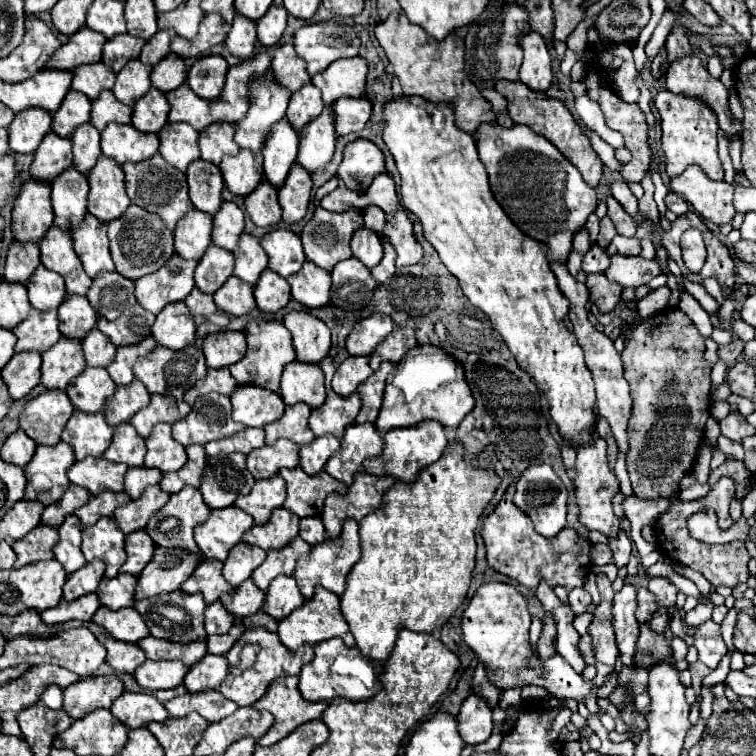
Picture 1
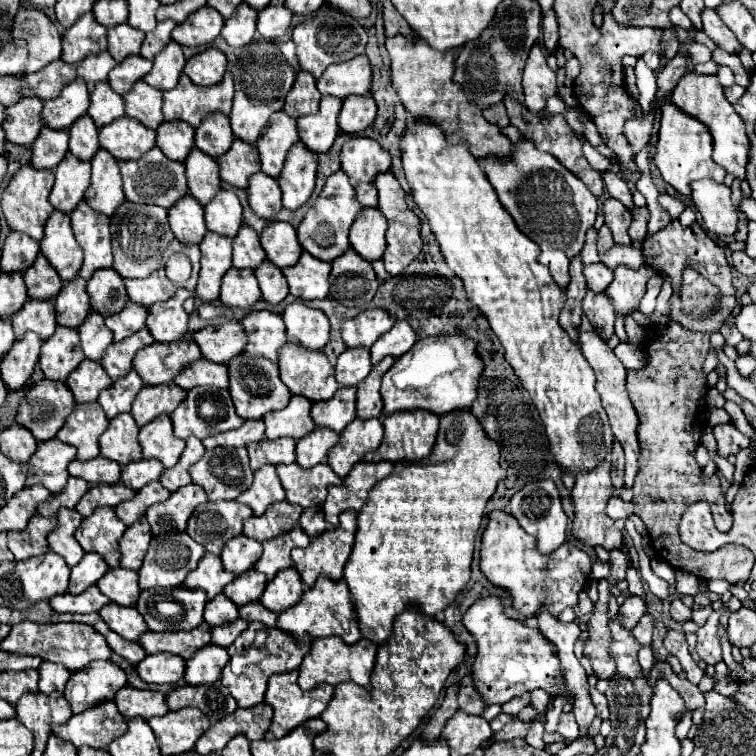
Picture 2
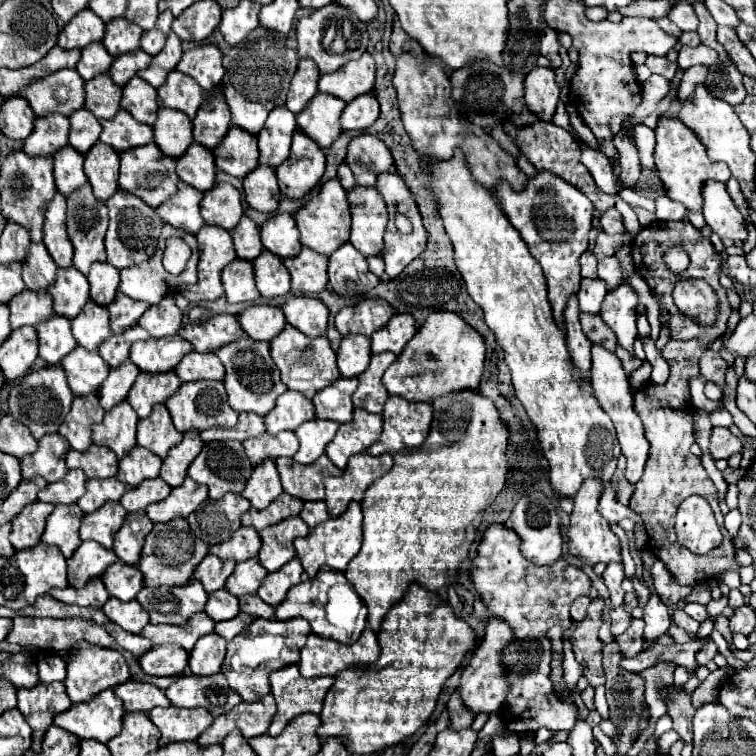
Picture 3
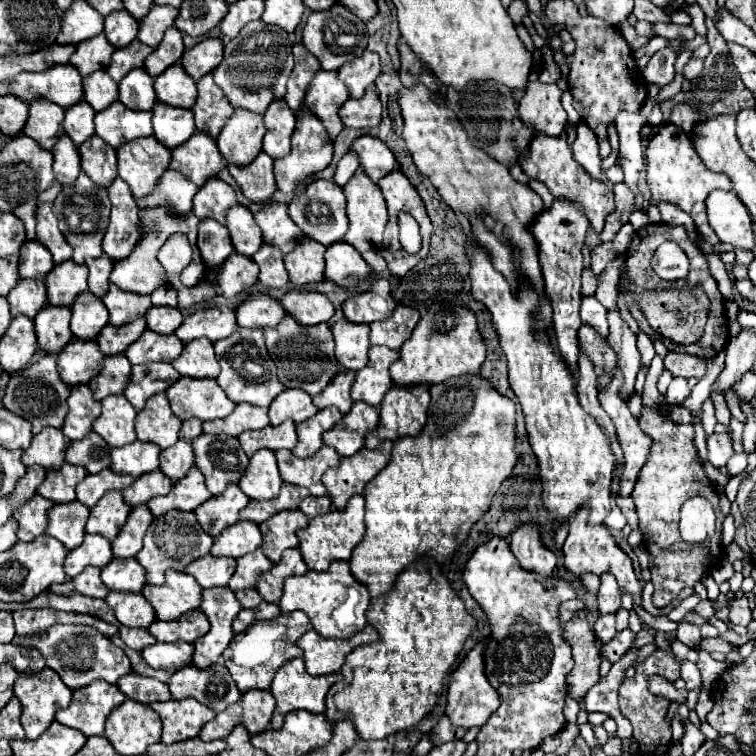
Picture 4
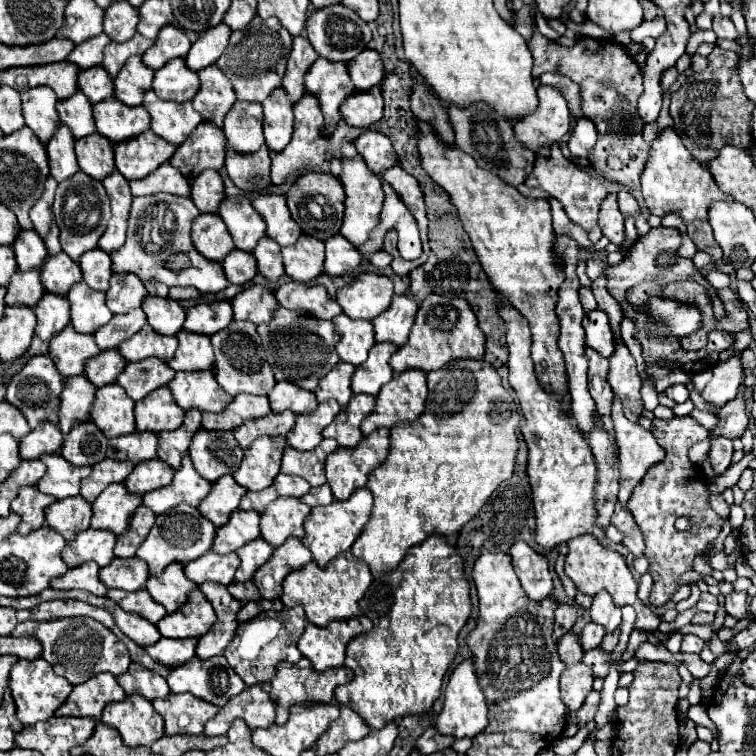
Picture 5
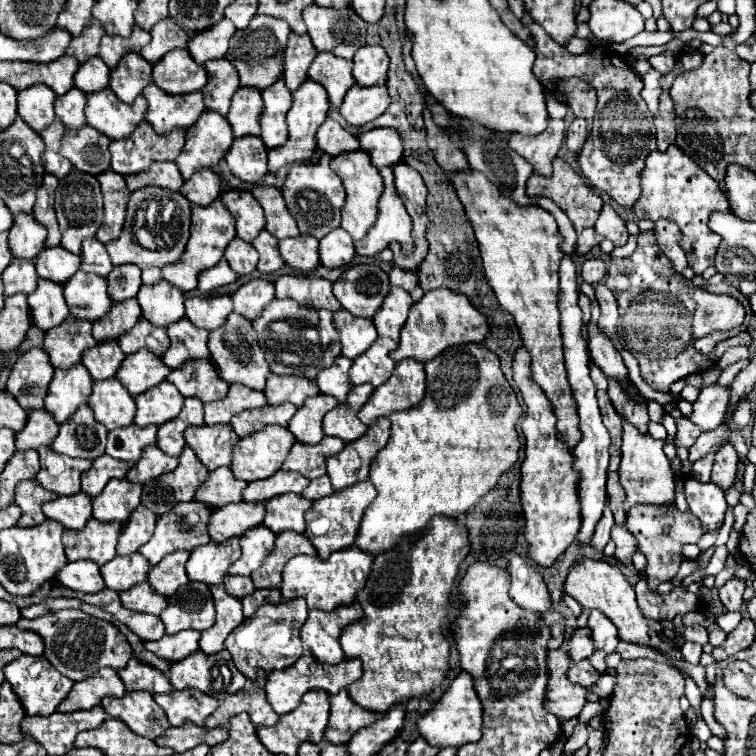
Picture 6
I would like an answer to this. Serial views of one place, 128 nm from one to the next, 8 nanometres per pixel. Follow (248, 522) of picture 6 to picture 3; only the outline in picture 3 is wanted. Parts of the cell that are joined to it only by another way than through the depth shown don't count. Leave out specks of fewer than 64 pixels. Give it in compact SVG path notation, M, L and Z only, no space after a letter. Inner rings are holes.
M240 526L230 540L210 546L210 554L218 556L222 560L234 558L236 562L244 562L244 560L250 560L250 558L258 556L260 544L262 544L260 536L258 536L258 532L254 528Z

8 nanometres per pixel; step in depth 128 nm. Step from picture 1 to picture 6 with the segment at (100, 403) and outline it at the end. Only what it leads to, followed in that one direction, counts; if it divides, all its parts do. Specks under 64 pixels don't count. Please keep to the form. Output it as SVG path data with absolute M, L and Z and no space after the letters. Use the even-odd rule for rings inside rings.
M68 316L64 324L44 332L44 352L54 368L72 368L80 362L84 350L96 346L92 338L92 324Z

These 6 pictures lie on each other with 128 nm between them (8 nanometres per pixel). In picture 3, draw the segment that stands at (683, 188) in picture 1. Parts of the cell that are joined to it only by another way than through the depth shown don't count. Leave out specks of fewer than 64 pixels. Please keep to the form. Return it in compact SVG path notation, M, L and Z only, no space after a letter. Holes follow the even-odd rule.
M710 180L704 184L704 218L720 238L730 238L734 242L744 242L748 238L746 222L726 192L726 186L720 182Z

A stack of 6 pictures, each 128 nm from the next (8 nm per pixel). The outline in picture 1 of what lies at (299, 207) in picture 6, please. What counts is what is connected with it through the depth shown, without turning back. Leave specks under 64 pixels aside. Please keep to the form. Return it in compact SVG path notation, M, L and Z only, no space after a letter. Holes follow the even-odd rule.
M330 178L326 184L322 184L318 190L316 190L316 196L314 196L314 204L316 204L316 210L314 210L314 216L312 220L304 226L300 238L302 238L302 246L304 246L304 252L306 252L306 258L312 260L314 264L318 264L320 268L324 270L332 270L334 264L346 260L352 256L352 250L350 250L350 238L354 234L356 228L362 226L362 212L356 210L356 208L350 208L346 212L328 212L320 206L320 200L322 196L326 196L328 192L336 190L338 188L338 178ZM316 242L328 242L328 244L316 244Z

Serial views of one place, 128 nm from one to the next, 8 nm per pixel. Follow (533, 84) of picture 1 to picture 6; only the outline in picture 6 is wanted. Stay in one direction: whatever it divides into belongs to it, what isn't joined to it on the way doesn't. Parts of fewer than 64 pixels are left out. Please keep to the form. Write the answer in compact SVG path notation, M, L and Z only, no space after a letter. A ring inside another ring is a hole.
M550 120L548 128L540 136L522 136L512 134L508 140L508 146L526 158L534 172L542 172L542 176L552 174L552 160L556 158L562 140L566 134L566 122L564 120Z

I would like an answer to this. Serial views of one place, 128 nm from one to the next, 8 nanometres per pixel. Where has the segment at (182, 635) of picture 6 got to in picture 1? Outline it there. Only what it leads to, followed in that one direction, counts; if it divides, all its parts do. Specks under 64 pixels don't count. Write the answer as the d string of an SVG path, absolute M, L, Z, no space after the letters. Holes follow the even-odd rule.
M146 660L136 668L134 678L144 690L168 690L182 684L186 672L188 666L180 660Z

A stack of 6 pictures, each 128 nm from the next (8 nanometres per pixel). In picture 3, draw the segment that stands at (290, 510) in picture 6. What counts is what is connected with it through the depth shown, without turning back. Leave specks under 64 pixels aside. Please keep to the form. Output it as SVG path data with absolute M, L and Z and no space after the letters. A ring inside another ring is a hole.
M294 516L292 520L282 520L272 528L264 528L264 532L260 532L262 538L262 548L258 554L260 564L268 572L276 572L286 562L292 560L292 552L294 552L292 540L296 536L306 536L306 534L308 534L308 526L300 520L300 516Z

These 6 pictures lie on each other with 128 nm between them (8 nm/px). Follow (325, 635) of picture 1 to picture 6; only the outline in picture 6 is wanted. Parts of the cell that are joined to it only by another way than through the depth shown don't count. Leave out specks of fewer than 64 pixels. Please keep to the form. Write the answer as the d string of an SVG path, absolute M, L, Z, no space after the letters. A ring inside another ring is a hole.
M356 546L336 552L328 556L328 560L320 560L320 556L296 556L284 568L284 582L280 588L282 598L292 600L296 596L302 596L306 598L310 610L318 608L326 612L334 610L340 604L350 604L356 598L356 592L364 588L372 560L374 558L370 554L362 552Z

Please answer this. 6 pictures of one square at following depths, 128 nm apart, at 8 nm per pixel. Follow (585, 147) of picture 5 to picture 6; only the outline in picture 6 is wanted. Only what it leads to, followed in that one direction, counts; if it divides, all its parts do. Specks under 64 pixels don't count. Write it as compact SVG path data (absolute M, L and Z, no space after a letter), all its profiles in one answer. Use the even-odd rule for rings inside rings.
M574 118L566 130L566 146L572 150L572 152L578 152L584 142L588 140L588 130L586 130L586 120L582 118Z

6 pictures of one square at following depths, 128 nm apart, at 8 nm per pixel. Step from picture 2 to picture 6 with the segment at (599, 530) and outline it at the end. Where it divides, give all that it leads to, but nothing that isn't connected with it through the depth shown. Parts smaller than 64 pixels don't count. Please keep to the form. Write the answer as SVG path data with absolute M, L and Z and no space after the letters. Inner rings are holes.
M586 558L586 560L582 560L582 562L578 562L578 564L574 564L570 568L570 574L568 574L564 590L566 590L568 596L572 596L576 602L580 602L580 606L584 606L588 610L596 608L604 616L608 616L612 620L612 624L616 624L620 640L660 650L662 654L670 656L674 662L684 658L682 652L678 650L678 646L674 642L668 642L666 638L662 638L662 634L664 634L662 624L656 622L656 620L648 620L648 618L642 616L642 612L640 612L640 608L636 604L634 588L622 576L620 566L608 564L608 562L600 562L600 560L588 560Z

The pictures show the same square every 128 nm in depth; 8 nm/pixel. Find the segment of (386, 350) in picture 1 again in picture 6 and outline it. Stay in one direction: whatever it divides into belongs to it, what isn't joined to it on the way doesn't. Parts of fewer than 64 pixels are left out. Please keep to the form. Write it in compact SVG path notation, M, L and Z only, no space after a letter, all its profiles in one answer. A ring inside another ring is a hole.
M396 286L390 288L380 312L376 312L374 316L374 326L378 330L378 336L388 336L392 340L398 340L400 330L408 318L410 306L412 306L412 298L404 288L396 288Z

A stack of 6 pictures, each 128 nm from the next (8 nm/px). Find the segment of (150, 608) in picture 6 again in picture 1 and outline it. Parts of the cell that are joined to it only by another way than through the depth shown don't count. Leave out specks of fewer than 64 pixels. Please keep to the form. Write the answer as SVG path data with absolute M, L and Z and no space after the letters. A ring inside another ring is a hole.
M102 606L94 614L92 620L96 624L104 626L116 640L130 642L130 644L136 644L138 640L142 640L142 638L146 638L150 634L148 626L142 620L142 616L134 608L124 608L124 610L114 612L114 610Z

